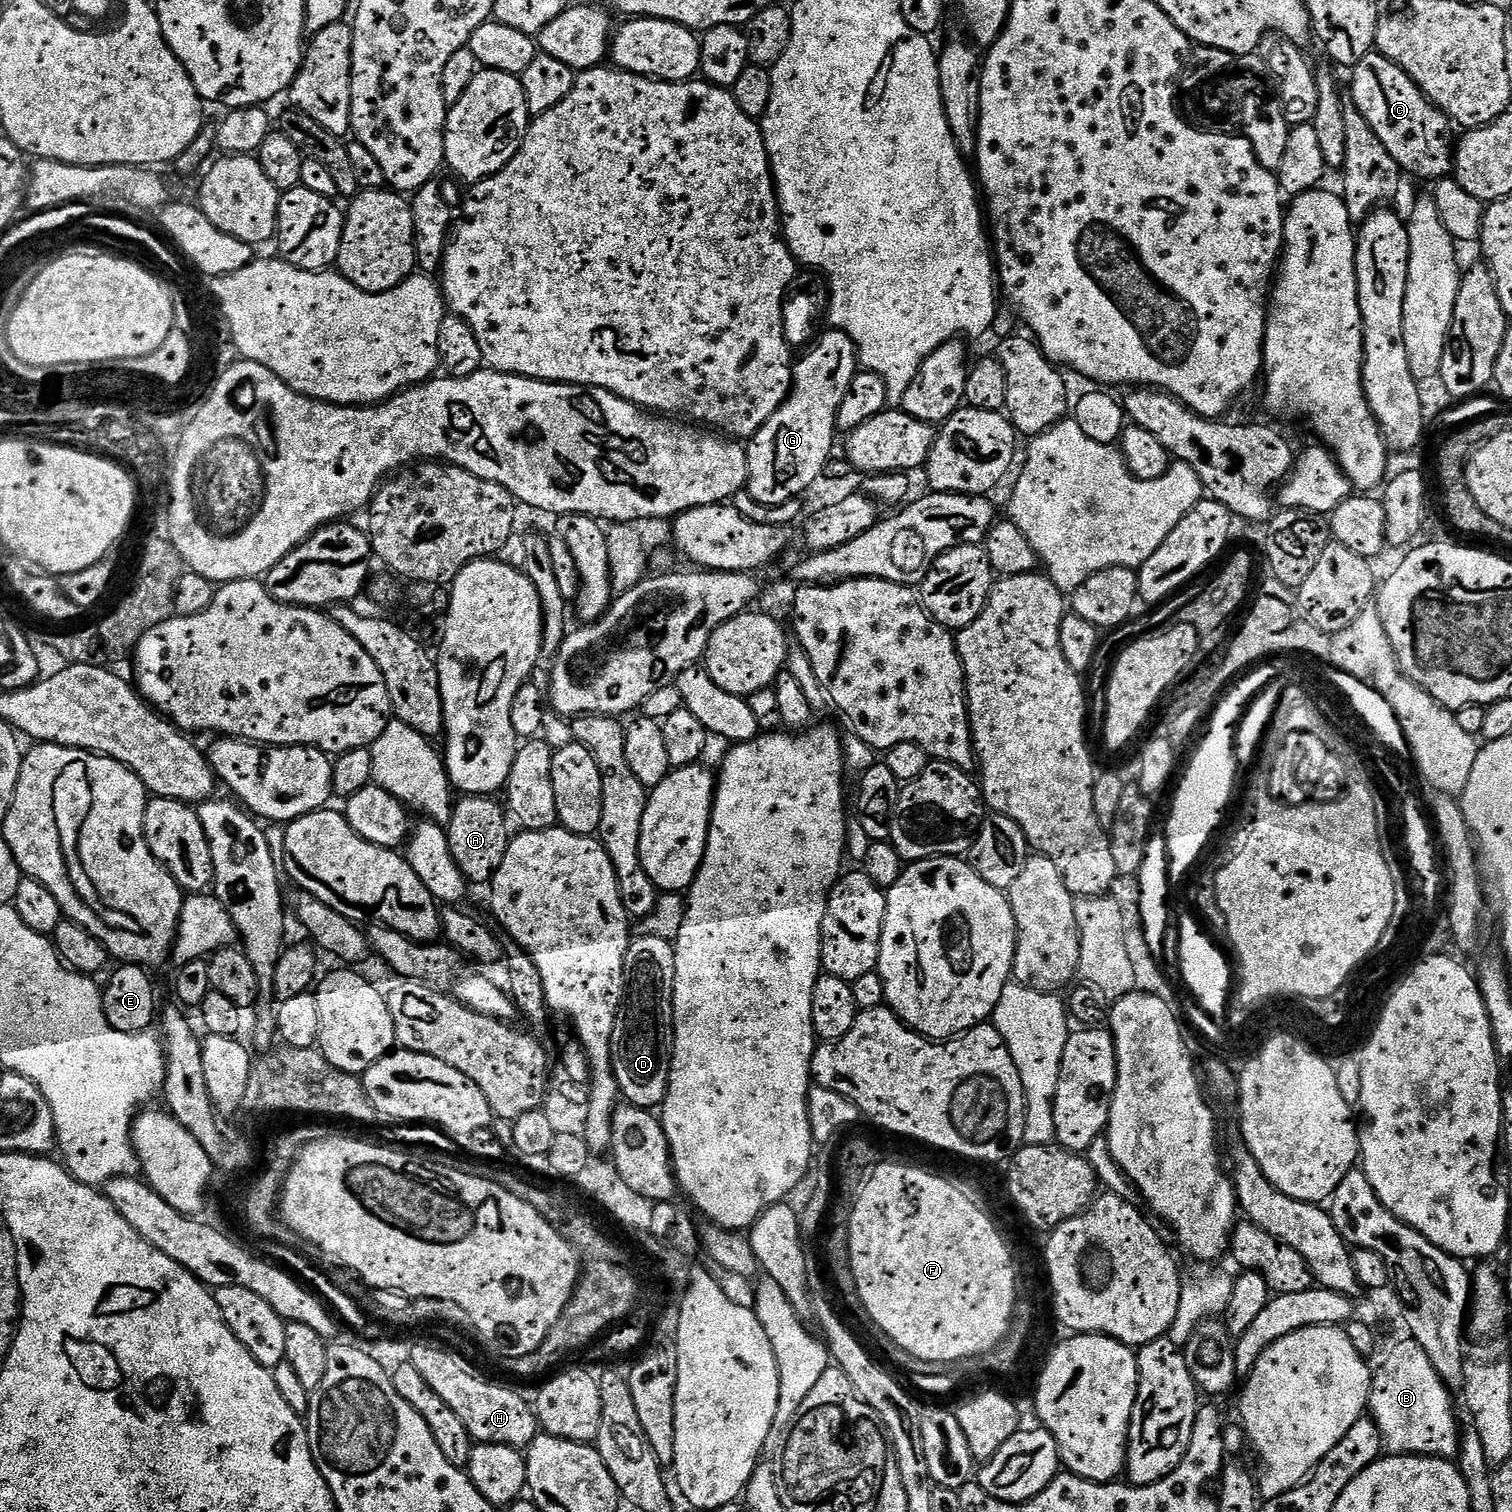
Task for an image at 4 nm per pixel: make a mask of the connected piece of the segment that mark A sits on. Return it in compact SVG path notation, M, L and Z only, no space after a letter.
M465 795L460 799L455 801L452 817L446 826L450 854L469 885L487 885L502 866L502 858L506 858L510 839L508 820L504 817L506 808L492 796Z

